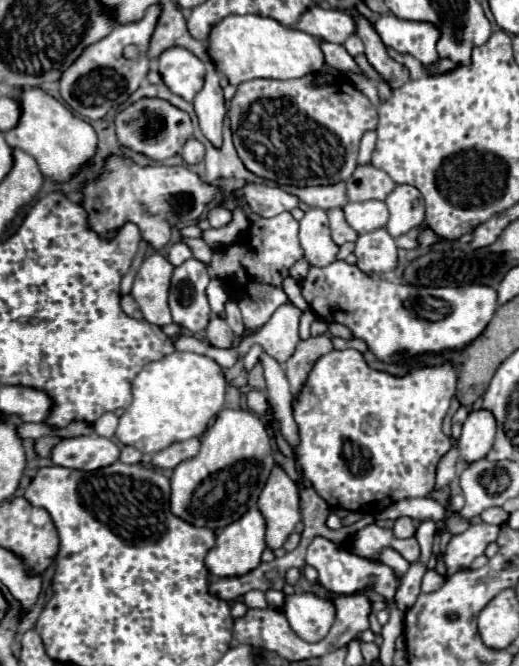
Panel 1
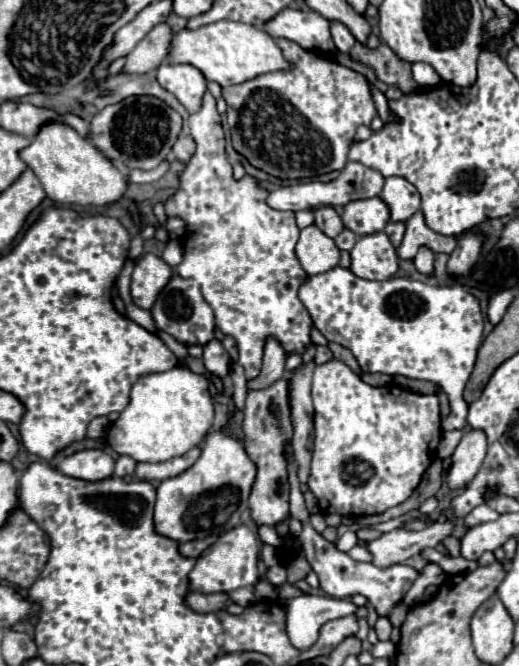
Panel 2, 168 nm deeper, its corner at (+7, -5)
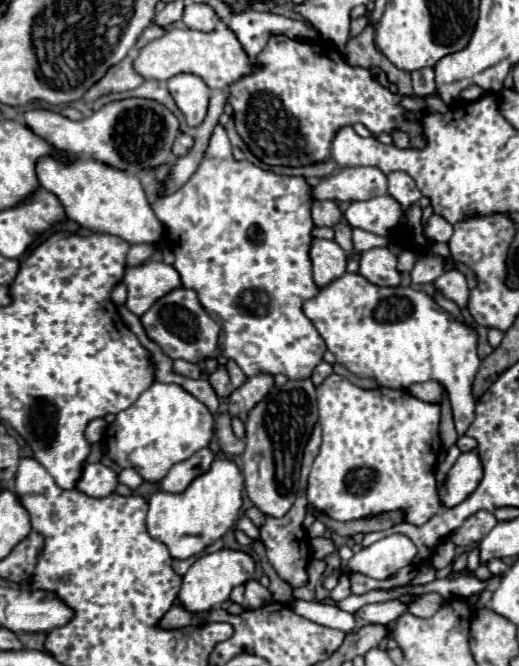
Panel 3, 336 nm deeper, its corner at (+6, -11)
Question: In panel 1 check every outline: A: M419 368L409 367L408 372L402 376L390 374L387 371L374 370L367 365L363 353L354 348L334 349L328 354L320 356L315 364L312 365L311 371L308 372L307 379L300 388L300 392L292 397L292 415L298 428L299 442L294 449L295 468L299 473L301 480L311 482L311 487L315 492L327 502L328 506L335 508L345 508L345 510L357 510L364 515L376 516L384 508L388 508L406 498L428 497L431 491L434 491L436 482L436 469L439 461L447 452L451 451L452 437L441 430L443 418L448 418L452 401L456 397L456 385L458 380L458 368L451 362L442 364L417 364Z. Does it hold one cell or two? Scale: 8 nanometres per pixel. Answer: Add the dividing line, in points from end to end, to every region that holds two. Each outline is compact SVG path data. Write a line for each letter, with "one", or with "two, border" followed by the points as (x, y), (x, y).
A: one

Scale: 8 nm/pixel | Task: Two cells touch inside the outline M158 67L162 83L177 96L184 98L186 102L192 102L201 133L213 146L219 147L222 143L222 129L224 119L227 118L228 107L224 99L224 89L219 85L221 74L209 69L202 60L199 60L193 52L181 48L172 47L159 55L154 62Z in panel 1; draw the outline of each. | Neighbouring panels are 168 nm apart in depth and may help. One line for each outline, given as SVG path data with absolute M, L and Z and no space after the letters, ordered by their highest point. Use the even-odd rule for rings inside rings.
M175 46L162 52L154 63L162 83L186 102L192 102L203 88L208 67L193 52Z
M213 69L207 70L203 88L192 100L201 133L216 147L222 143L223 122L228 112L224 89L219 85L220 78L220 73Z

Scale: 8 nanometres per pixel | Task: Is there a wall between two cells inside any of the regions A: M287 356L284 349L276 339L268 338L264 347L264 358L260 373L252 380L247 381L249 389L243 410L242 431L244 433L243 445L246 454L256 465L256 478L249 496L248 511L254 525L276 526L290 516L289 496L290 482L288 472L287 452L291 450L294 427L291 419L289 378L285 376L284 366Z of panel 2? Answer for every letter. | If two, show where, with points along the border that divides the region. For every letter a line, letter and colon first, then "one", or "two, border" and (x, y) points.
A: two, border (284, 376), (278, 378), (270, 386), (249, 390)

